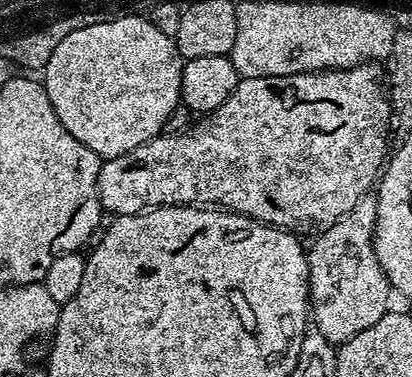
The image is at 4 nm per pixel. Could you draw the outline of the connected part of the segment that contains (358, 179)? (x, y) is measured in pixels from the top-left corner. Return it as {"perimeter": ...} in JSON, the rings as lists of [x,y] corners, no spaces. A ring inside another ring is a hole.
{"perimeter":[[[376,65],[241,79],[222,107],[201,116],[184,132],[151,137],[134,151],[107,158],[96,180],[101,210],[125,217],[162,205],[223,207],[297,235],[326,232],[358,199],[373,192],[386,164],[392,107],[381,66]]]}

